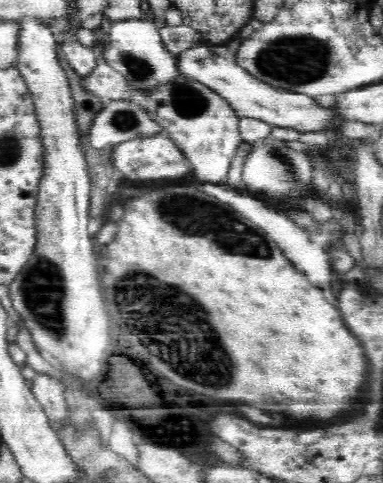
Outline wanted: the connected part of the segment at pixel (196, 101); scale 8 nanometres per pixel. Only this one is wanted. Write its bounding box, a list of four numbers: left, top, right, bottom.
[81,54,243,184]

